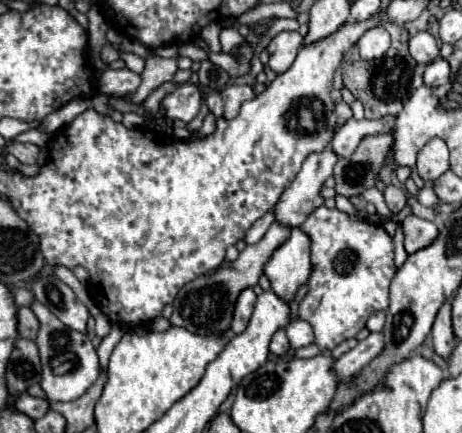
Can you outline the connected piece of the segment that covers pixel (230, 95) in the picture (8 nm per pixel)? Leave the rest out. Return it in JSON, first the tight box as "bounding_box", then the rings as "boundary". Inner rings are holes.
{"bounding_box":[221,85,255,119],"boundary":[[[229,85],[229,87],[223,89],[221,97],[223,97],[223,103],[225,103],[223,117],[233,119],[233,117],[237,117],[239,107],[245,101],[251,101],[255,97],[255,93],[253,93],[253,89],[249,85]]]}

